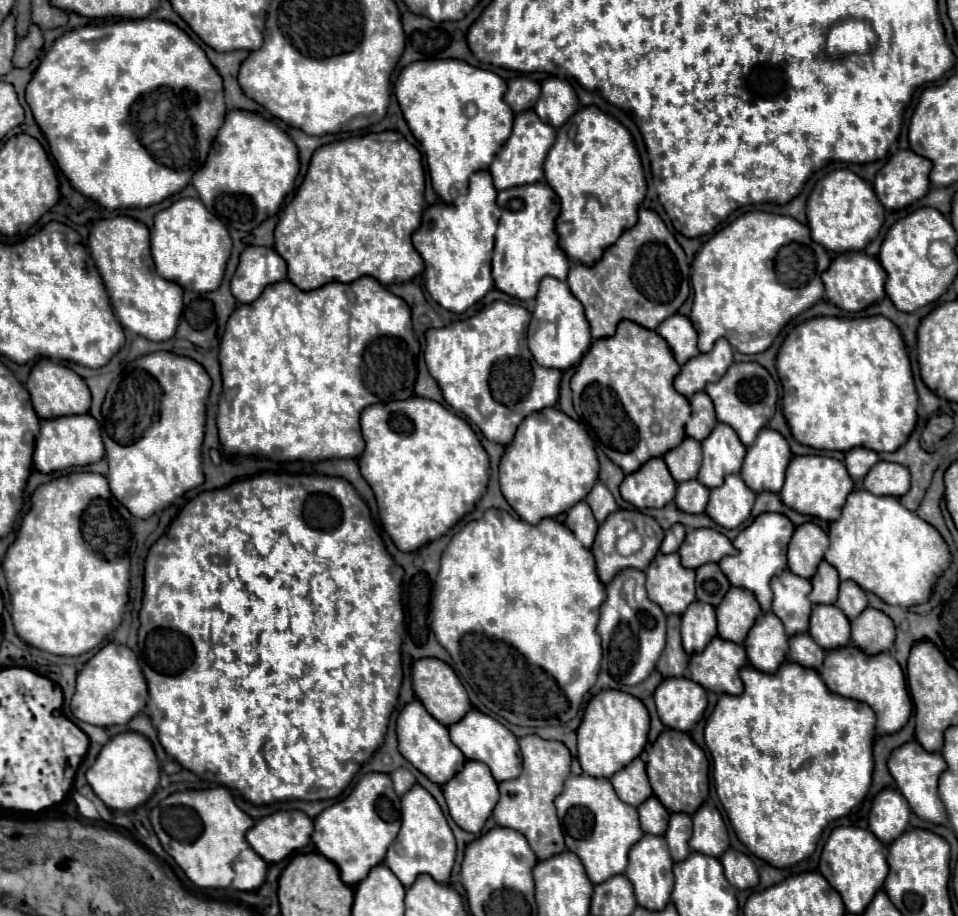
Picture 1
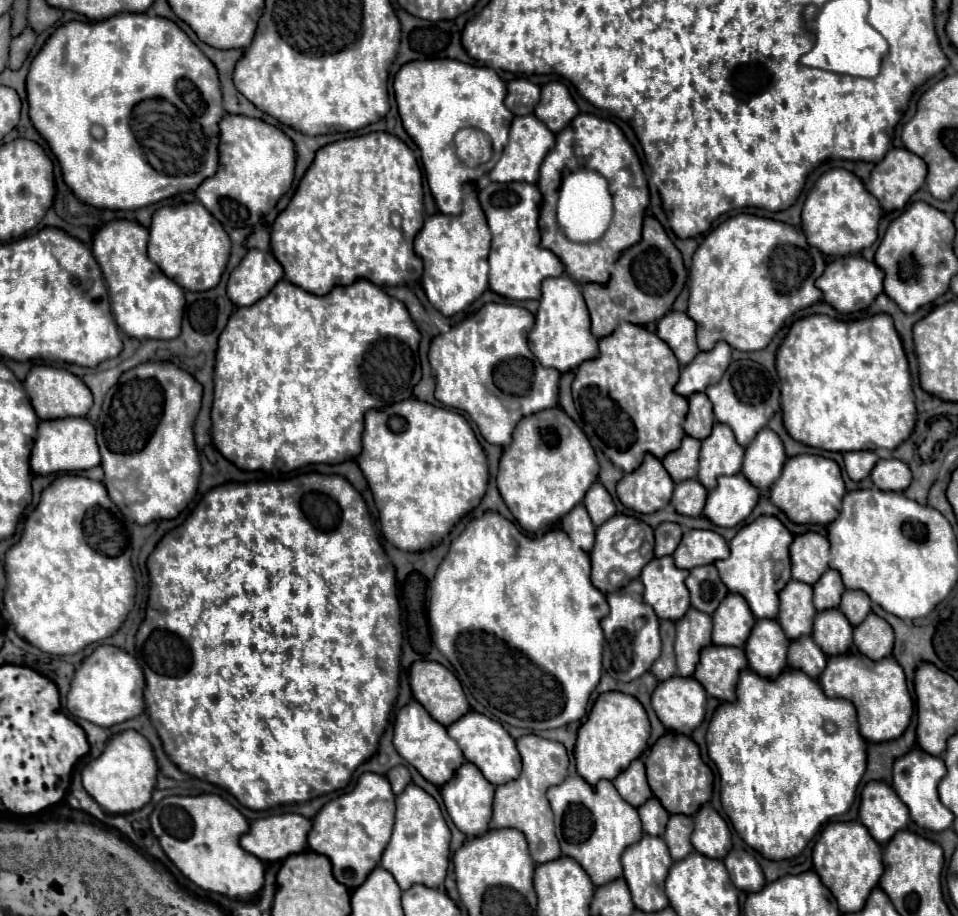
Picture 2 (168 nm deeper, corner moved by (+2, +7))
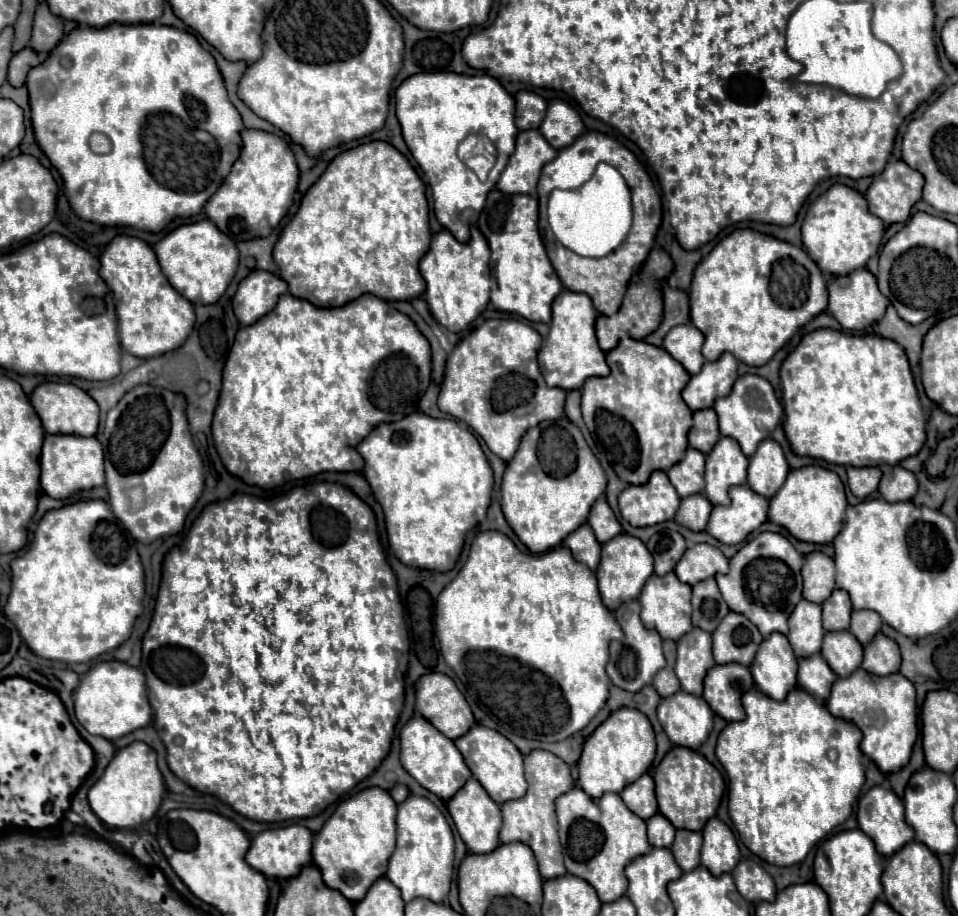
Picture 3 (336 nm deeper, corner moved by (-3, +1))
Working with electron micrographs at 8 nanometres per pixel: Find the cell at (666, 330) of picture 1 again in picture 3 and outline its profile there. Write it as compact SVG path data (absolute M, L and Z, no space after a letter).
M687 323L677 325L667 333L663 349L669 351L669 355L673 355L673 359L677 359L691 375L695 375L697 371L701 371L705 363L705 357L701 355L703 341L705 337L701 335L701 331L697 331L697 327L693 327L691 323Z

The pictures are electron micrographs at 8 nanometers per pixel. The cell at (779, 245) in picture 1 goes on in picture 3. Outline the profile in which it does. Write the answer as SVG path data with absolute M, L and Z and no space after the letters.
M737 229L721 239L697 265L689 289L689 301L691 323L705 335L703 357L707 361L719 359L721 353L729 351L745 365L761 367L795 335L799 327L827 309L827 285L819 267L801 247L761 235L753 229Z

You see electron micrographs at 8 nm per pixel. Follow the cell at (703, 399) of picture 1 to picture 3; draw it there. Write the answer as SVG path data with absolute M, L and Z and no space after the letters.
M701 409L693 413L693 427L689 431L689 445L707 455L719 439L717 413L713 409Z

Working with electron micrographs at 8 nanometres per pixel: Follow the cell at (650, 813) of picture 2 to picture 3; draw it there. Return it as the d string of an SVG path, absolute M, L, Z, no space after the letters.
M657 813L647 821L647 835L653 847L671 847L675 837L675 827L661 813Z

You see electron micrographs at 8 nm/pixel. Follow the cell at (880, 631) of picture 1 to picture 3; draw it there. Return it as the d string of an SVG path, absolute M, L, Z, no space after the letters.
M877 633L877 637L865 645L863 665L865 671L873 671L873 675L891 675L901 665L901 653L893 639Z

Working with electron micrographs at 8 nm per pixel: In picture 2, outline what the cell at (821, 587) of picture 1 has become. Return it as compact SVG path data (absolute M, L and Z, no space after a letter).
M828 569L820 581L814 585L814 605L818 611L838 607L840 595L844 593L844 583L840 581L840 573L836 569Z

